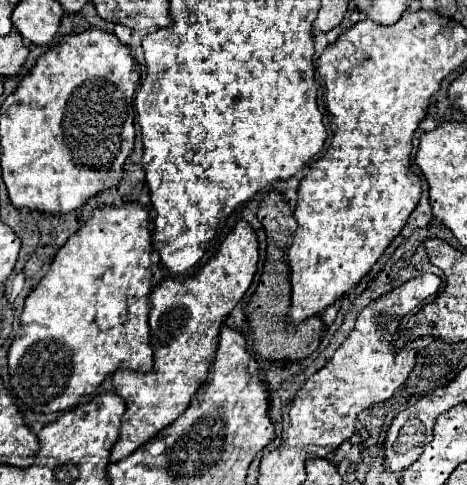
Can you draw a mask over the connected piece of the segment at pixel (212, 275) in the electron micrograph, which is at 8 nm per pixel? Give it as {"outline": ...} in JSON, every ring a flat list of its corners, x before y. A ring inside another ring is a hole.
{"outline":[[240,219,228,233,214,257,194,275,184,279,164,279,150,293,150,341,154,347,154,367,148,373,116,371,114,391,126,401,120,439,112,449,112,461,120,461,158,435,168,423,176,421,190,399,206,381,216,357,218,331,226,315,248,291,258,263,258,239,254,229]]}

